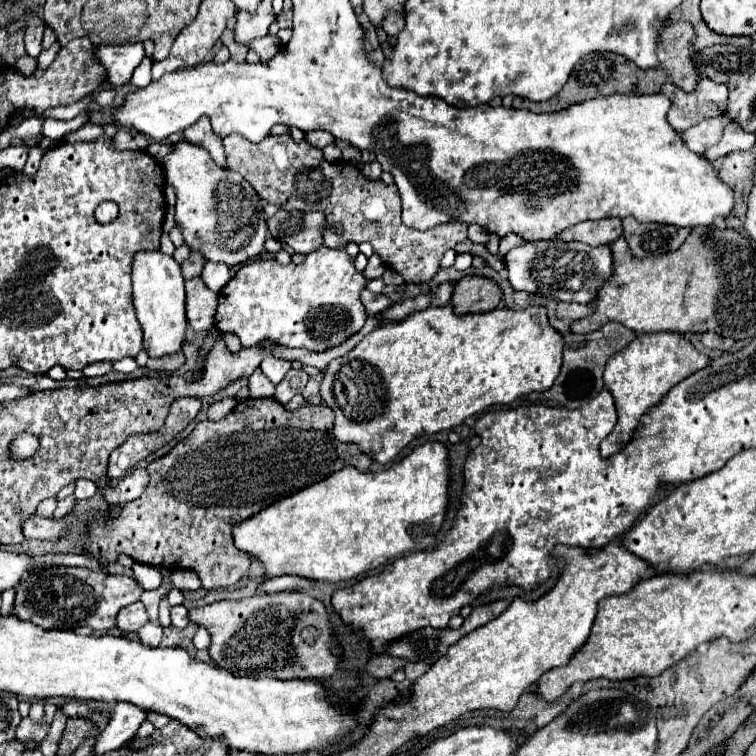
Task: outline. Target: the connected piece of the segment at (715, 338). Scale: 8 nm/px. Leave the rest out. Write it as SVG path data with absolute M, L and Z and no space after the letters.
M704 333L702 335L702 345L708 347L708 349L720 349L720 351L728 351L734 341L732 339L726 339L726 337L720 337L716 333Z

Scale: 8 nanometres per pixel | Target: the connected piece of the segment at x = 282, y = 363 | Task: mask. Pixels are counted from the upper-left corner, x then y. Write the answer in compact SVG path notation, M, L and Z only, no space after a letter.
M274 355L264 357L264 361L262 361L262 365L260 365L260 369L264 371L264 375L266 375L272 383L280 383L290 367L292 367L290 361L278 359L278 357L274 357Z

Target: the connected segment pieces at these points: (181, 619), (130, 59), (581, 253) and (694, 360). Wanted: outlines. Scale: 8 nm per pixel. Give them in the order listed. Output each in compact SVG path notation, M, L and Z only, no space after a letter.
M178 605L178 607L172 607L172 625L174 627L180 627L184 629L186 625L190 625L190 617L188 617L188 607L184 605Z
M126 43L126 45L98 45L94 47L96 61L104 67L106 77L104 81L112 87L126 85L132 77L136 65L144 59L144 45L138 43Z
M558 239L526 241L506 253L504 265L508 269L508 281L516 291L588 305L594 301L600 285L612 275L612 253L608 245L588 247L584 243L564 243Z
M662 331L662 333L646 333L638 335L628 347L620 349L604 369L604 381L606 389L612 393L618 413L618 423L612 429L612 433L600 443L602 457L610 457L618 453L632 437L640 417L654 407L676 383L680 383L684 377L692 375L698 369L704 369L710 363L710 357L696 351L696 347L684 339L680 333Z

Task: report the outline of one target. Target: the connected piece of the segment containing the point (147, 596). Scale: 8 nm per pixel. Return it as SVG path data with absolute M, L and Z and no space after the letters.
M158 569L158 571L160 571L160 575L162 575L162 585L160 585L158 589L154 589L154 591L144 591L142 597L140 597L140 601L142 601L142 603L146 605L146 609L148 609L150 623L158 623L158 603L160 603L160 599L162 599L164 595L168 595L170 589L172 589L172 583L170 583L172 571L166 571L166 569Z

